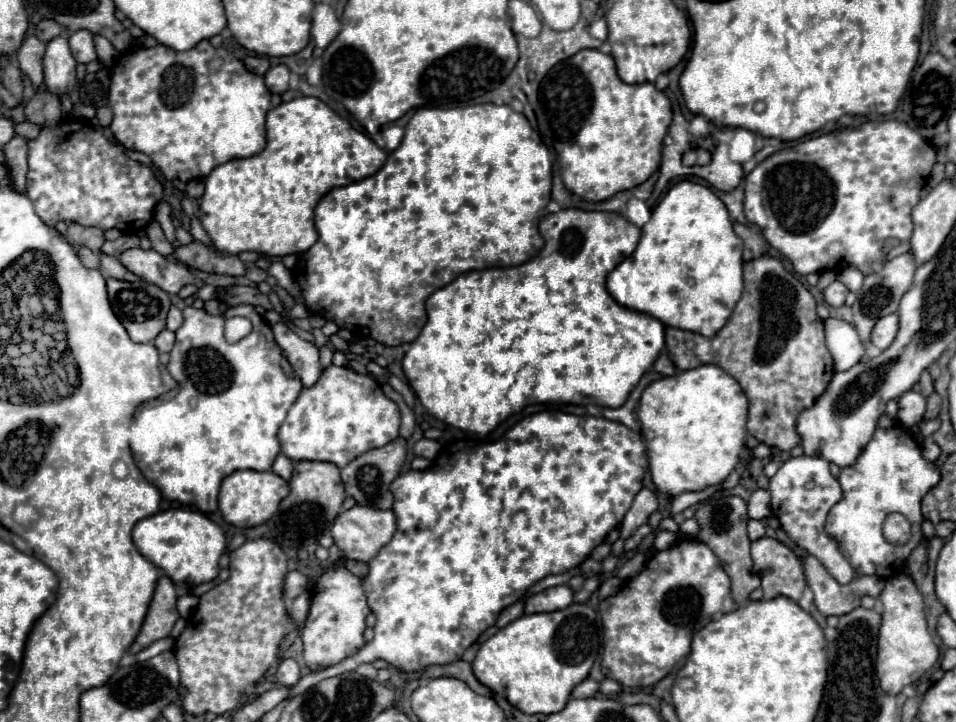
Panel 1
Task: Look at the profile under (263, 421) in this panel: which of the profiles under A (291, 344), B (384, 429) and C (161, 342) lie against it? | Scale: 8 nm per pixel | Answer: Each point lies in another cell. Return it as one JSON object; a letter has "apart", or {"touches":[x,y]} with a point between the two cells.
{"A":{"touches":[278,345]},"B":{"touches":[284,419]},"C":{"touches":[173,344]}}

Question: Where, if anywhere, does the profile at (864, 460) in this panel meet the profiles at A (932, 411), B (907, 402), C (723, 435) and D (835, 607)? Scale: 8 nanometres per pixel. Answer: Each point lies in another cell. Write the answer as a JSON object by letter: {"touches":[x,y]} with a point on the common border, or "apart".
{"A":"apart","B":{"touches":[902,425]},"C":"apart","D":{"touches":[872,574]}}

